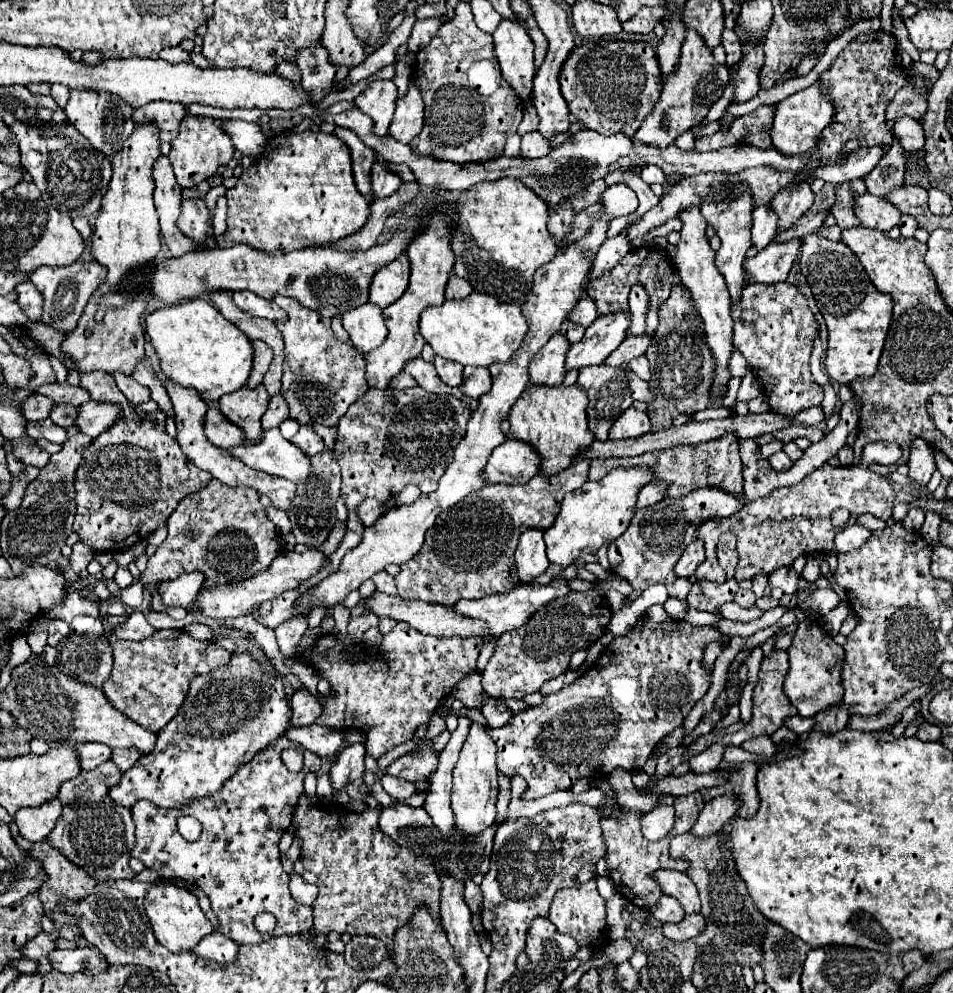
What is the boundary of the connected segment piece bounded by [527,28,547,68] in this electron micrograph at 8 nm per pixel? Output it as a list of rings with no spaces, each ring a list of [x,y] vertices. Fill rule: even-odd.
[[[527,28],[527,32],[529,32],[529,36],[531,36],[533,44],[535,44],[535,64],[539,68],[543,58],[545,58],[545,52],[547,52],[547,40],[545,40],[545,36],[543,36],[543,32],[539,28]]]

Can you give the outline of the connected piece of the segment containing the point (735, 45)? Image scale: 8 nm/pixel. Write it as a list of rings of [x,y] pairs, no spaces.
[[[725,28],[725,30],[723,30],[723,42],[721,42],[721,44],[723,44],[725,52],[727,52],[727,64],[733,66],[733,64],[743,56],[743,52],[741,52],[741,44],[739,44],[735,32]]]

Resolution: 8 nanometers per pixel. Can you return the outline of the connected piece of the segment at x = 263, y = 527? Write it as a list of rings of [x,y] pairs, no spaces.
[[[211,480],[207,488],[181,500],[167,520],[169,536],[149,558],[139,582],[143,586],[175,580],[185,572],[199,570],[205,574],[205,588],[215,584],[231,584],[263,572],[273,558],[281,554],[281,538],[267,518],[263,504],[253,488],[231,488]]]

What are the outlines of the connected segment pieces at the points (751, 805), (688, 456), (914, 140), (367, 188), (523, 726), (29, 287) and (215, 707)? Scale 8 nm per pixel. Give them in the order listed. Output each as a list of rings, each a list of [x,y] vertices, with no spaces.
[[[735,764],[739,770],[735,770],[731,774],[731,778],[715,788],[703,788],[701,796],[705,798],[705,802],[709,802],[715,796],[721,796],[725,792],[735,792],[741,800],[739,818],[751,818],[755,816],[755,812],[759,810],[759,794],[757,794],[757,786],[755,786],[755,776],[757,776],[757,764]]]
[[[727,434],[719,440],[711,440],[705,444],[695,444],[695,446],[675,446],[671,450],[659,450],[659,452],[647,452],[635,458],[625,458],[623,464],[619,464],[619,458],[611,460],[593,460],[589,468],[589,480],[599,480],[607,472],[619,466],[651,466],[653,468],[653,482],[665,480],[669,482],[667,494],[673,498],[681,498],[689,494],[695,488],[723,488],[723,492],[731,492],[731,496],[739,498],[743,504],[743,474],[741,474],[741,458],[739,458],[739,448],[737,448],[737,436]]]
[[[899,118],[899,120],[895,120],[895,124],[893,124],[893,132],[895,132],[895,138],[901,142],[901,146],[903,146],[907,152],[923,150],[925,134],[923,134],[923,126],[921,126],[919,120]]]
[[[335,128],[333,134],[337,138],[341,138],[349,146],[349,152],[353,156],[353,176],[355,176],[357,190],[365,198],[373,200],[373,196],[371,196],[371,184],[369,184],[369,172],[371,172],[371,166],[375,162],[375,152],[371,148],[367,148],[351,130]]]
[[[649,616],[637,620],[629,634],[615,638],[599,656],[599,660],[581,674],[573,684],[555,694],[543,696],[539,706],[529,706],[515,714],[503,728],[489,730],[497,744],[497,768],[505,776],[521,774],[529,790],[521,796],[535,800],[557,790],[569,790],[581,778],[607,776],[615,768],[629,772],[639,770],[651,756],[655,746],[675,728],[679,728],[689,710],[705,696],[711,684],[711,674],[703,668],[703,648],[707,642],[729,642],[713,626],[691,626],[685,620],[667,620],[655,624]]]
[[[31,280],[21,282],[17,288],[17,304],[21,306],[23,314],[31,320],[37,322],[41,318],[41,310],[43,310],[43,296],[37,292],[37,288],[31,284]]]
[[[237,652],[223,668],[193,676],[179,712],[157,734],[155,750],[121,776],[121,782],[111,788],[111,798],[127,808],[139,800],[181,808],[213,794],[257,752],[275,742],[287,730],[289,720],[291,708],[283,678],[265,672],[249,652]]]

